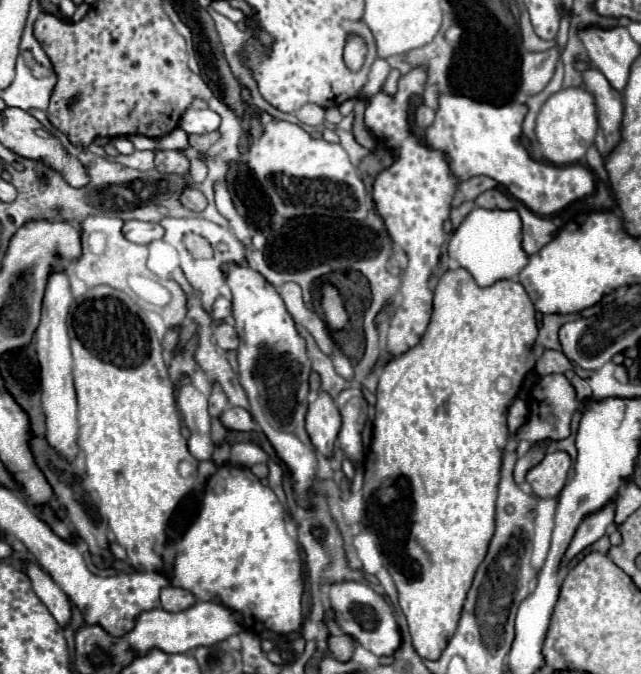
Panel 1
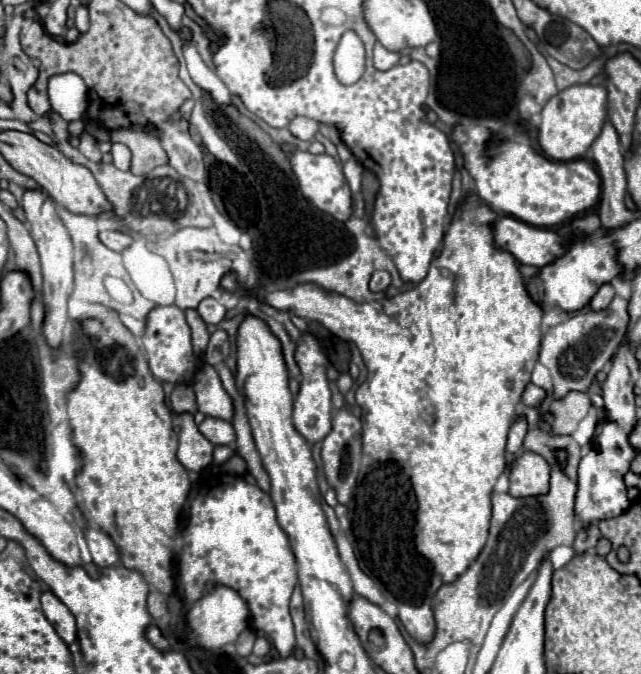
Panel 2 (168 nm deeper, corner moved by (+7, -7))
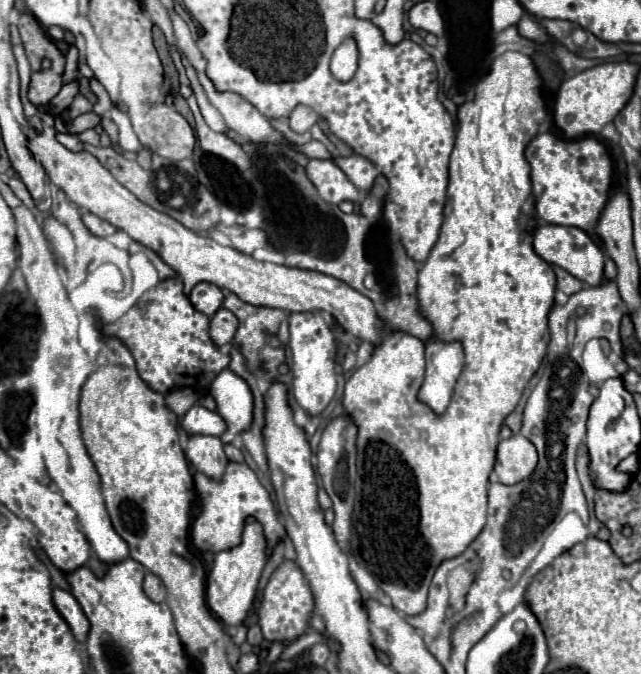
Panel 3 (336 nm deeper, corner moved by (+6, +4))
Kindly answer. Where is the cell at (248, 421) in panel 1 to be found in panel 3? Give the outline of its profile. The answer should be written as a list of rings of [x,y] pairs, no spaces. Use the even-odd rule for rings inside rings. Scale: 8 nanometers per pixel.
[[[195,405],[187,411],[187,415],[183,419],[183,429],[189,435],[215,435],[215,437],[219,437],[227,429],[227,423],[217,411],[209,411],[201,405]]]

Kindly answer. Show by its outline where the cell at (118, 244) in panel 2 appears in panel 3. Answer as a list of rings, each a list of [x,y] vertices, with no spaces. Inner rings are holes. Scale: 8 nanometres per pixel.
[[[83,213],[83,223],[89,227],[89,231],[97,237],[109,237],[117,231],[117,227],[113,227],[111,223],[99,219],[97,215],[91,215],[91,213]]]

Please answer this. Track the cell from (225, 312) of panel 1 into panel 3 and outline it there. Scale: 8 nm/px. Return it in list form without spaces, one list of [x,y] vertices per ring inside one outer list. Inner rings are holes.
[[[197,283],[191,291],[191,303],[197,311],[205,313],[205,315],[215,315],[217,309],[221,309],[221,303],[223,303],[223,293],[217,285],[211,285],[211,283]]]

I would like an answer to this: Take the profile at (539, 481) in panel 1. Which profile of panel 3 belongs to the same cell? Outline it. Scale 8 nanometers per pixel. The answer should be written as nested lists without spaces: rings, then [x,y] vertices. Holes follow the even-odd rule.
[[[523,435],[503,439],[497,447],[495,473],[503,485],[515,485],[527,479],[537,467],[537,449]]]

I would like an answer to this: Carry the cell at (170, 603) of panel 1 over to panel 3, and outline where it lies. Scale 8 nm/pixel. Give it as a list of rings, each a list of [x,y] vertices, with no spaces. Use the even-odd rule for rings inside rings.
[[[147,573],[145,575],[145,583],[143,583],[143,589],[145,589],[145,593],[147,593],[147,597],[151,599],[151,601],[155,601],[155,603],[163,603],[165,601],[165,585],[161,583],[161,579],[157,577],[157,575],[153,575],[153,573]]]

